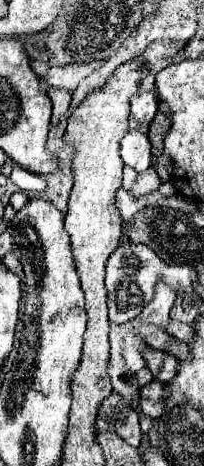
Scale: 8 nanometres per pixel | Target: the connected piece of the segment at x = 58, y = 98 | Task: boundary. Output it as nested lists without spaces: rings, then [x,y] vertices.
[[[49,87],[47,89],[47,95],[51,97],[53,101],[53,125],[59,123],[59,119],[67,113],[69,109],[69,103],[71,103],[71,93],[69,91],[63,91],[63,89],[53,89]]]

